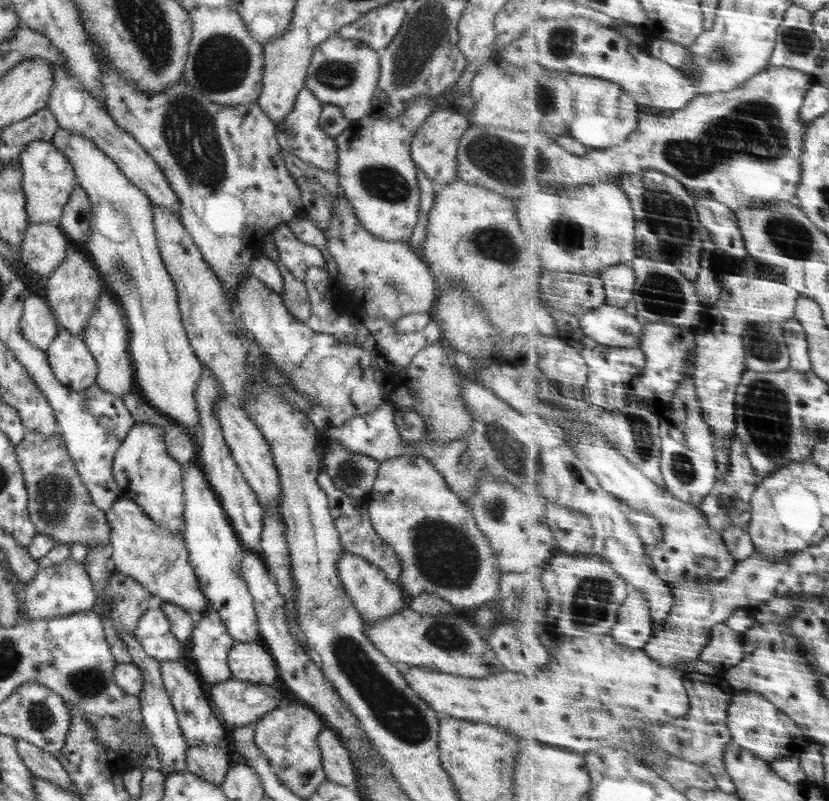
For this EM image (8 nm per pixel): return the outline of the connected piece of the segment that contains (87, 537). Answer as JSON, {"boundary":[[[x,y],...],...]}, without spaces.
{"boundary":[[[27,431],[24,438],[14,445],[16,458],[23,472],[27,491],[27,509],[30,520],[38,533],[53,538],[57,543],[82,543],[96,541],[109,549],[111,528],[107,521],[105,511],[96,508],[92,497],[88,495],[86,487],[81,482],[79,472],[76,470],[72,457],[68,454],[65,442],[60,434],[47,438],[38,431]]]}

